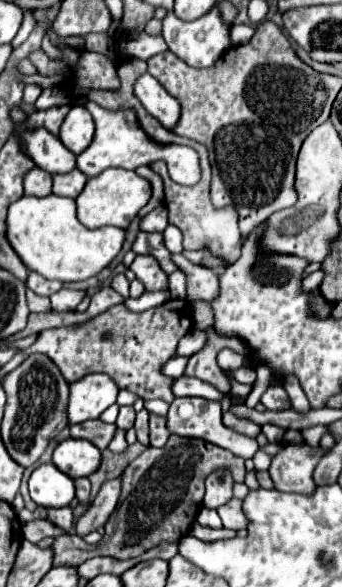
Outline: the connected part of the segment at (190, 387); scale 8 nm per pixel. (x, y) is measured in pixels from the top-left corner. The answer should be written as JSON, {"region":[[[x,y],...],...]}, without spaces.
{"region":[[[179,377],[173,381],[175,397],[203,397],[203,399],[221,401],[224,394],[215,389],[211,383],[193,377]]]}

